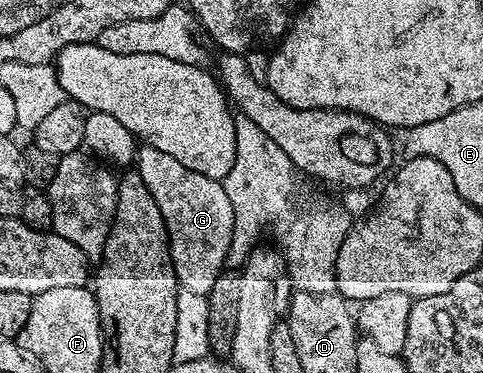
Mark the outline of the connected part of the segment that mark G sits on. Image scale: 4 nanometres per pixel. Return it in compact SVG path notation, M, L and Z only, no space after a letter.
M143 144L137 152L137 170L149 186L149 194L153 194L153 202L161 210L161 218L165 218L167 241L171 243L171 257L175 267L175 277L182 289L195 296L206 296L213 290L213 282L224 271L227 264L227 251L231 249L231 239L235 229L235 211L229 202L229 194L225 194L222 183L205 174L197 174L197 170L189 170L189 166L181 166L177 158L164 154L153 146Z

